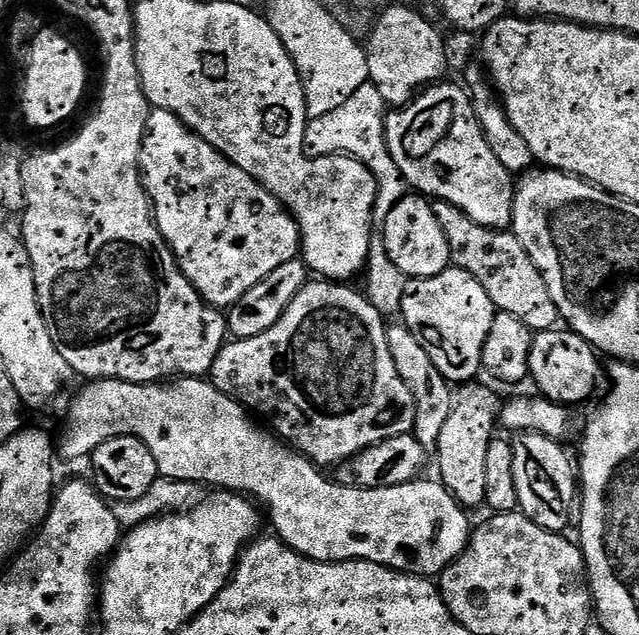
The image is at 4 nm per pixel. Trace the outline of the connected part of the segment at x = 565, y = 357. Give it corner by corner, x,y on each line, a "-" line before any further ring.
570,328
538,331
531,339
529,378
535,381
540,395
550,402
583,402
599,382
600,355
595,347

